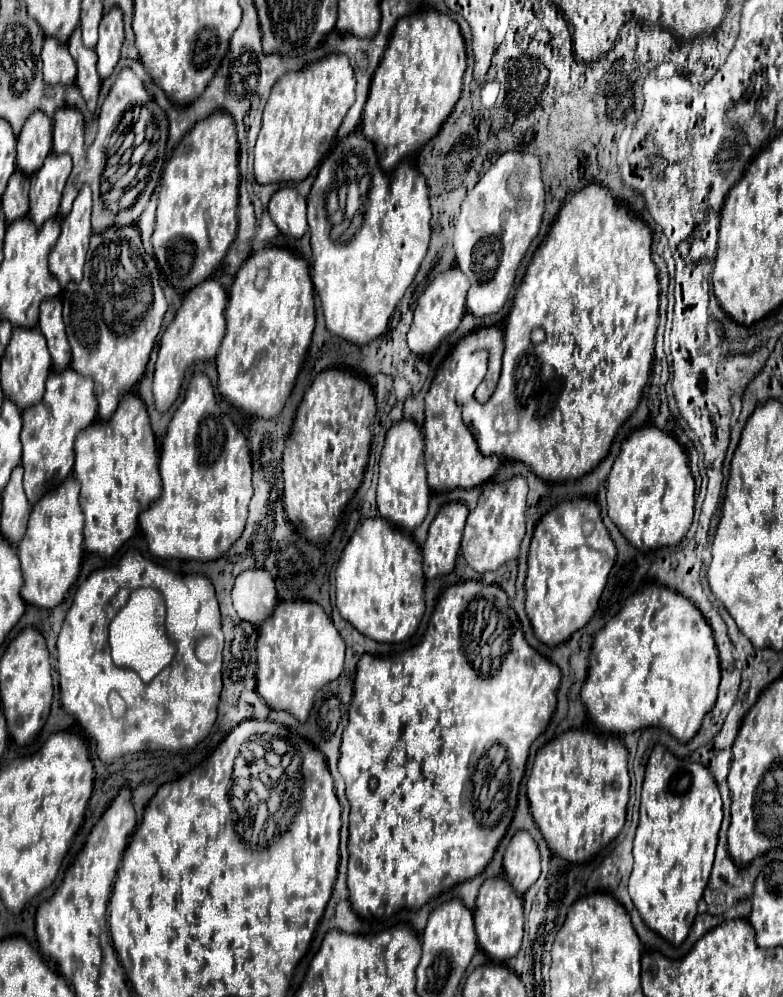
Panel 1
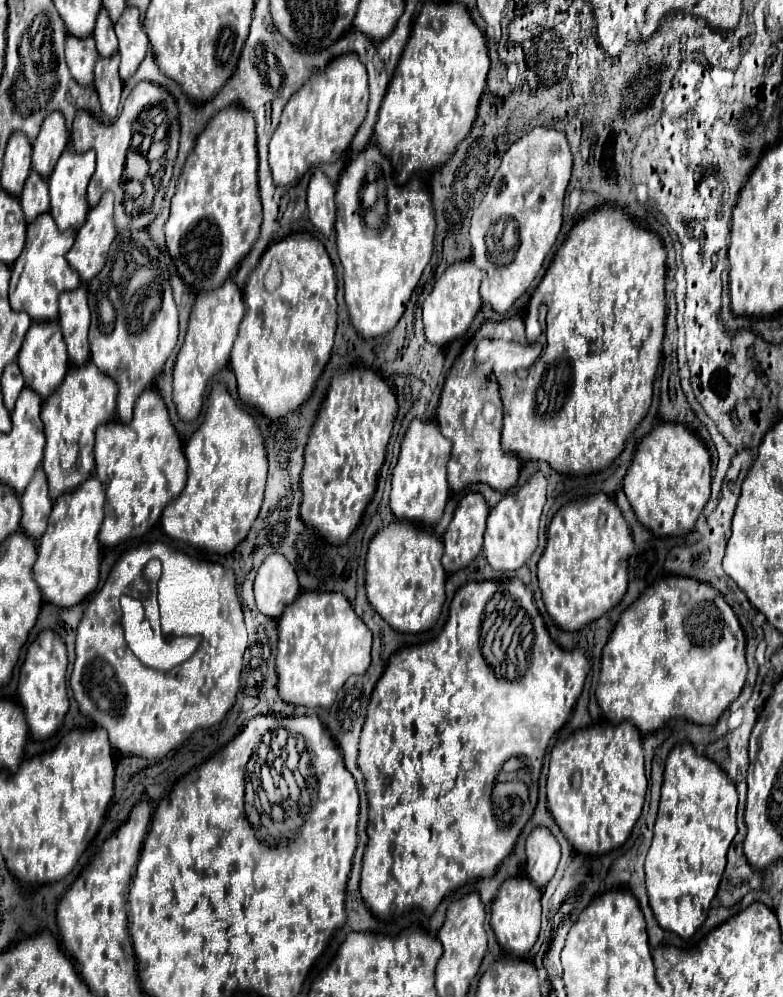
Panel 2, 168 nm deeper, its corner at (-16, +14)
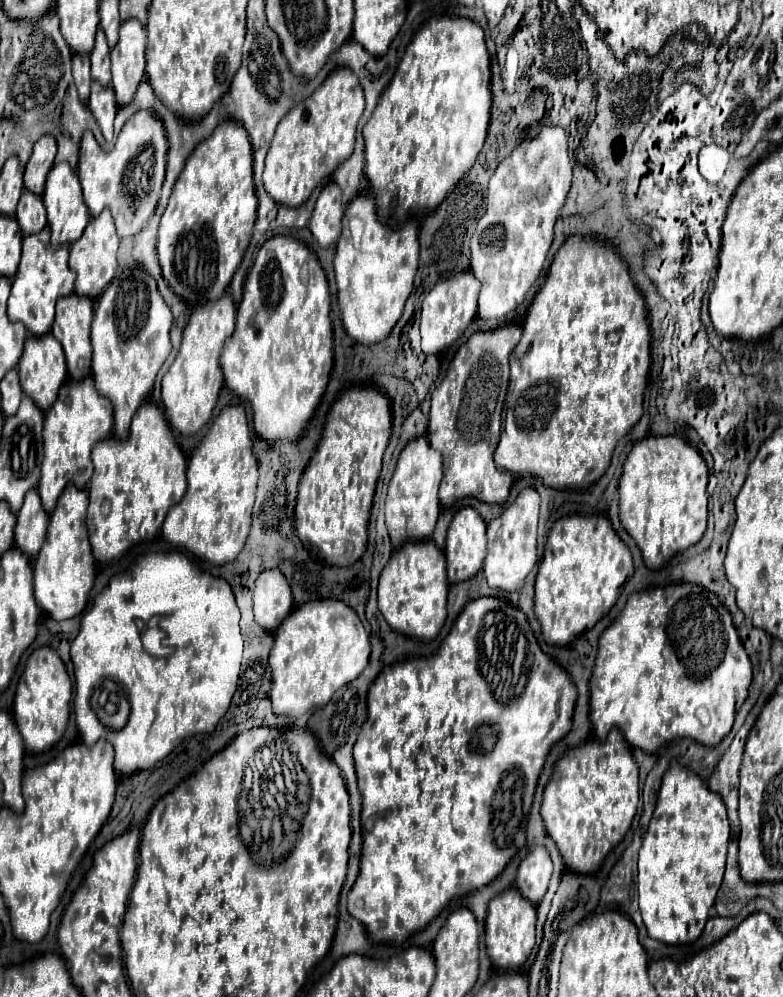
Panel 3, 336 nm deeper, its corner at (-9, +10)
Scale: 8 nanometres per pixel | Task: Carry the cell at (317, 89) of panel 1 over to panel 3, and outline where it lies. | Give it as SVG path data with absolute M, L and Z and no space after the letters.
M337 68L327 76L327 80L303 102L299 102L289 114L279 122L277 134L271 142L263 184L267 194L285 206L301 206L307 202L311 192L335 172L335 168L345 162L355 146L357 122L365 110L365 98L353 70Z

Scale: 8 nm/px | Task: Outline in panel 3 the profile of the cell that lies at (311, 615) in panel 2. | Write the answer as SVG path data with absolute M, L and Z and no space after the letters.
M313 600L297 606L277 628L271 650L273 712L301 718L313 706L325 706L347 682L357 678L369 662L369 634L359 616L341 600Z

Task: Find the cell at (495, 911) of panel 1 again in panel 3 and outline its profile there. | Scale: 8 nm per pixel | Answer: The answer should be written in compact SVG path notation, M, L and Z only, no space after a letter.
M517 888L505 890L503 894L491 900L485 918L485 944L493 966L503 970L517 970L527 962L535 946L535 920L537 920L535 906L521 898L521 894L517 894Z

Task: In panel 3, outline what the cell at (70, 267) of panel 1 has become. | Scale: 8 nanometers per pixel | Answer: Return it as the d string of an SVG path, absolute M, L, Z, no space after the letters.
M103 210L101 216L91 218L83 236L71 246L69 266L73 266L73 270L77 272L77 280L75 280L75 294L77 296L87 296L87 298L95 300L107 288L107 284L119 272L117 248L119 248L119 236L113 226L113 216L109 210Z

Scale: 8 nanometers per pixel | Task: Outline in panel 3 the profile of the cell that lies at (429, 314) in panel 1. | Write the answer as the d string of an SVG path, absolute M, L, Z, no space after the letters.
M471 272L455 274L453 278L437 282L437 286L425 296L421 310L421 346L425 354L437 354L449 348L471 324L477 314L477 298L479 298L479 282Z

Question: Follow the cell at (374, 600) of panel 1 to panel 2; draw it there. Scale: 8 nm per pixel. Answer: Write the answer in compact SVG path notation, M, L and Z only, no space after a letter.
M394 520L392 524L384 526L374 534L368 546L366 554L366 596L368 602L374 606L374 610L396 630L396 632L422 632L436 624L442 604L444 604L444 582L446 572L440 564L440 558L444 554L444 546L440 538L432 530L418 528L416 524L408 520Z

